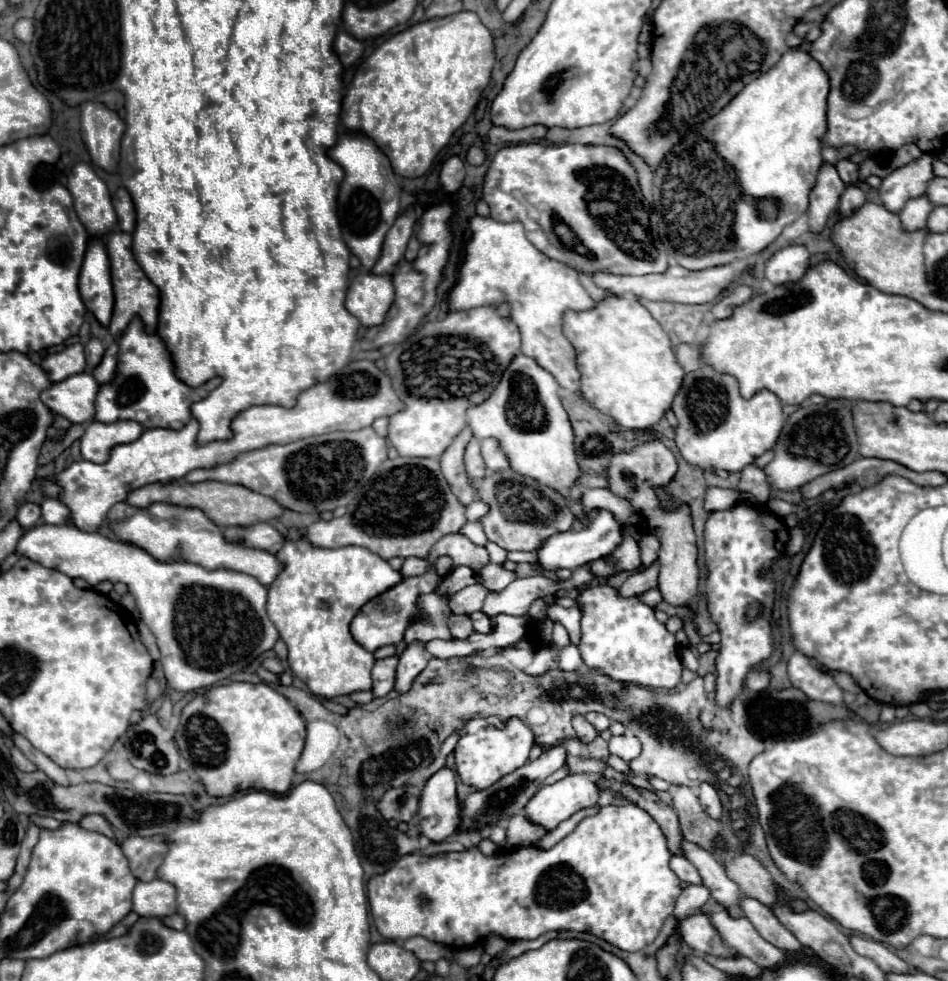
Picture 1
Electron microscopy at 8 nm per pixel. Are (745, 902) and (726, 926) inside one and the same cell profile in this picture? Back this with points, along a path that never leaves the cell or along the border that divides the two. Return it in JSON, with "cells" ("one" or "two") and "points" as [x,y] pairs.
{"cells":"two","points":[[741,915],[744,915],[752,923],[752,926],[754,926],[758,934],[766,942],[770,942],[772,946],[779,948]]}

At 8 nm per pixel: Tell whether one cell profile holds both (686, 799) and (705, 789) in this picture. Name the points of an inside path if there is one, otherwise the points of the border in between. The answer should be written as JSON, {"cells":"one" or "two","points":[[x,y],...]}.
{"cells":"two","points":[[696,788],[696,793],[698,795],[700,804],[703,806],[703,809],[712,818],[722,819]]}

